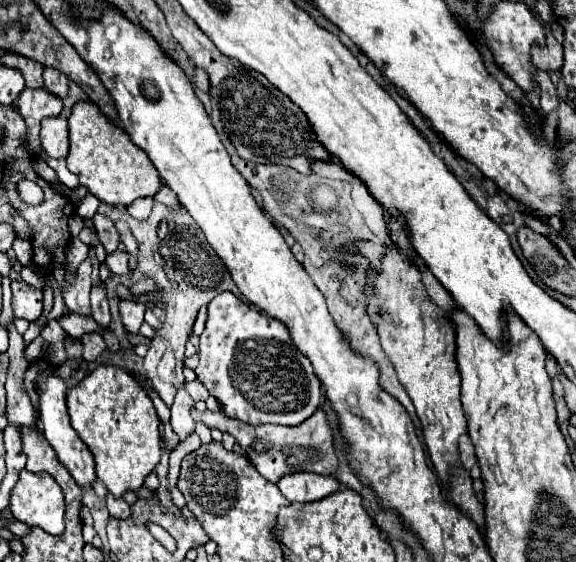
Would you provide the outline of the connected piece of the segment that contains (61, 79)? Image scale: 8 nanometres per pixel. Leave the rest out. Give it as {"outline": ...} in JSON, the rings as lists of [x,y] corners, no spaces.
{"outline":[[[44,69],[44,83],[46,83],[44,87],[50,93],[58,95],[60,99],[64,99],[68,95],[68,77],[62,75],[60,71],[56,71],[56,69]]]}

